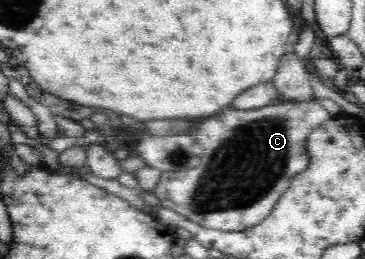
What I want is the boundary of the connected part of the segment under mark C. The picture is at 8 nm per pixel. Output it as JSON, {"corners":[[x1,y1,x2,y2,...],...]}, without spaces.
{"corners":[[314,93,310,100,282,100,258,109,226,109,218,117,206,119,198,131,197,142,203,147,201,165,176,174,162,172,160,183,152,193,160,200,159,208,170,209,201,227,221,231,245,231,264,221,288,189,292,179,310,165,307,139,331,113,322,104,322,97]]}

